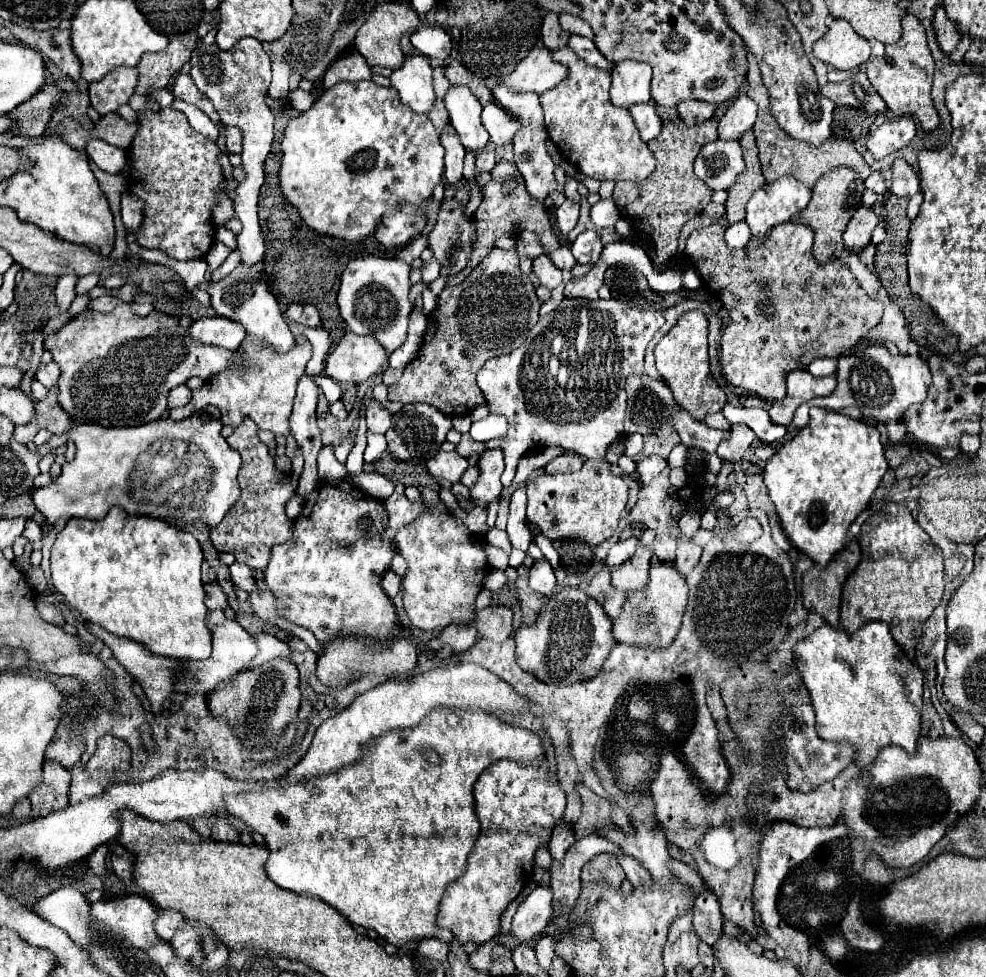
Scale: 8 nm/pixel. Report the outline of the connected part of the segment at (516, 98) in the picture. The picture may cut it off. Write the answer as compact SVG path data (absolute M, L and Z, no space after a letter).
M497 85L492 90L492 96L497 104L508 110L508 114L512 114L512 118L516 118L520 122L520 130L516 134L516 138L512 138L512 146L514 146L514 164L518 166L528 192L536 198L536 200L544 200L548 196L550 190L558 190L558 182L554 180L554 162L550 158L550 152L546 148L548 142L548 130L544 126L544 118L542 118L542 106L540 106L539 96L532 92L512 92L505 86Z

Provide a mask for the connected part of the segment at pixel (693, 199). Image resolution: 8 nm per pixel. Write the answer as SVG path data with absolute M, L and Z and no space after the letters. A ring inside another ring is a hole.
M710 118L696 126L688 126L682 120L664 122L656 140L648 142L648 148L652 150L656 158L656 170L644 182L618 182L614 188L612 198L620 210L620 216L636 232L642 232L648 236L652 244L650 260L654 270L658 272L664 272L666 262L676 254L680 228L688 220L698 216L704 210L704 206L710 202L712 190L704 186L700 178L696 178L692 170L692 162L706 142L712 142L718 138L716 128L718 128L716 118Z

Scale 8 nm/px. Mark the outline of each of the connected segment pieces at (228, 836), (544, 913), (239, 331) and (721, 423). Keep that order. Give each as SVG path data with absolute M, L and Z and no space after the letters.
M218 820L212 826L212 838L222 840L222 842L236 842L240 838L240 834L226 820Z
M536 886L532 894L518 906L510 934L518 940L530 940L534 934L542 934L552 920L552 888Z
M220 316L196 320L190 326L190 336L204 344L222 346L226 350L238 350L242 340L246 338L244 326L240 326L238 322L232 322L230 318L220 318Z
M722 412L708 414L704 422L706 422L710 428L718 428L718 430L730 430L730 422L724 418L724 414L722 414Z

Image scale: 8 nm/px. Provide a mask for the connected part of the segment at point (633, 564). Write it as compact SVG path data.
M640 546L630 560L626 560L624 564L612 568L614 588L624 590L624 592L644 588L646 582L648 582L648 568L650 568L652 556L654 556L652 548Z

